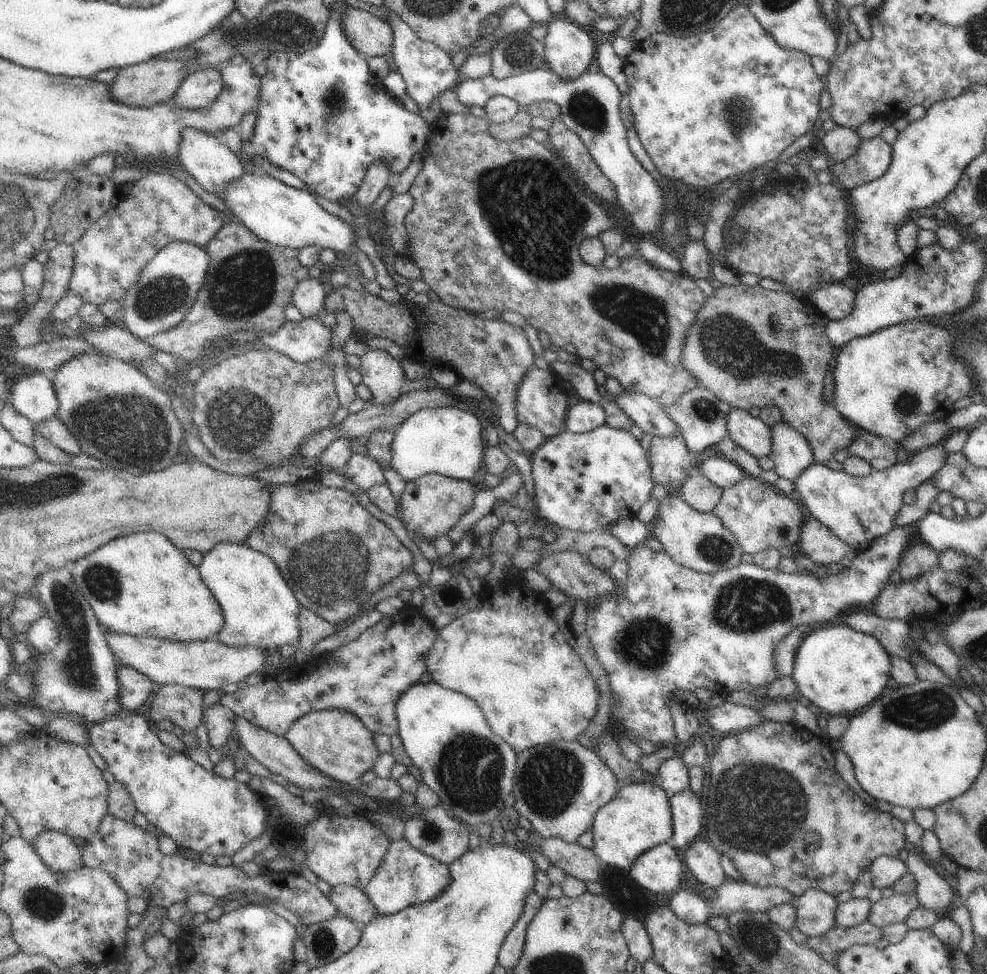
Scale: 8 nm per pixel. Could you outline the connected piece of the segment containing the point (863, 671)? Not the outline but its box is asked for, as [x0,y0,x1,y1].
[792,622,892,716]

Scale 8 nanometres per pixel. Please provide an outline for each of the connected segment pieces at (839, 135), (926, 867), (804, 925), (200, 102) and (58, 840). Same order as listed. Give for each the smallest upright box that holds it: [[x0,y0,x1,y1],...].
[[822,125,862,167],[905,852,954,914],[792,889,838,937],[173,67,222,110],[30,830,83,871]]

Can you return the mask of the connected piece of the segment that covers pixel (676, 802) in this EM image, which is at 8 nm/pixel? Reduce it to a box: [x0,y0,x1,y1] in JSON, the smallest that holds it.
[668,786,704,848]

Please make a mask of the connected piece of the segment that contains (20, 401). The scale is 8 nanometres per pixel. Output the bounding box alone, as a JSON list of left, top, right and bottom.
[9,374,60,424]

